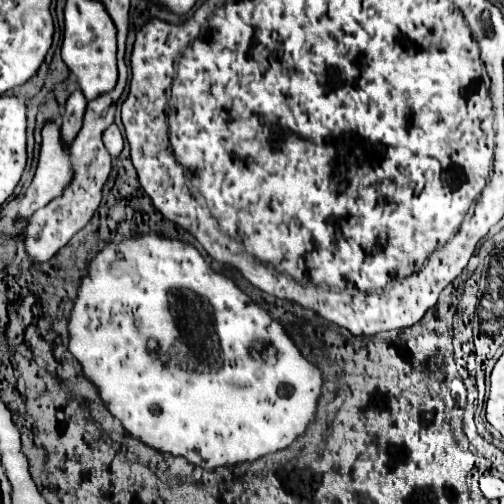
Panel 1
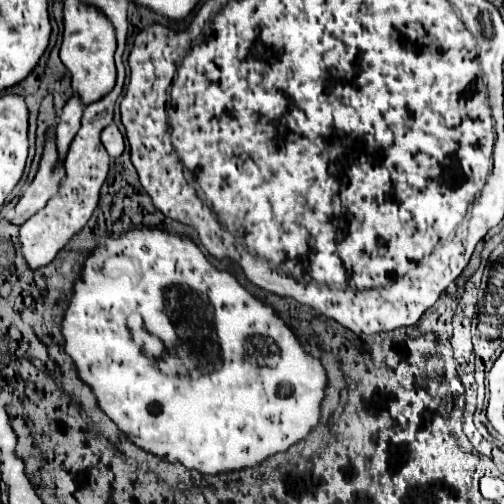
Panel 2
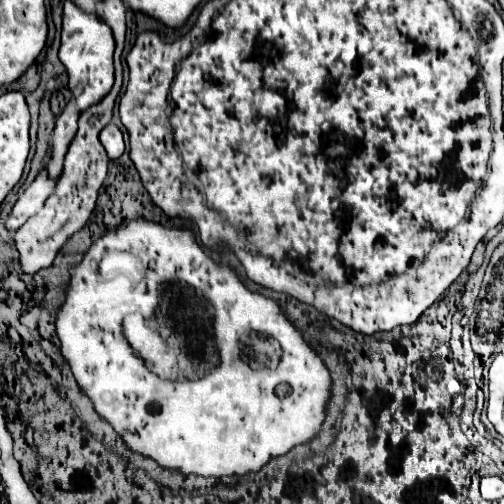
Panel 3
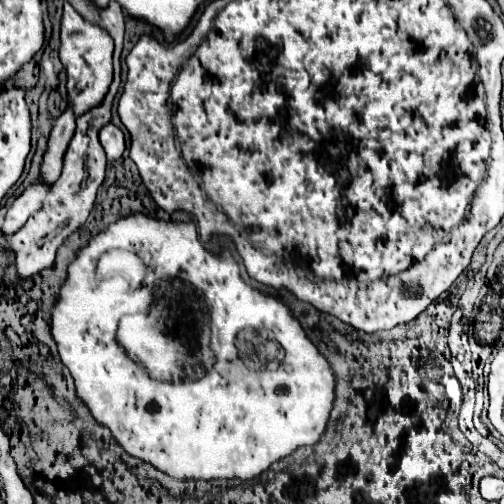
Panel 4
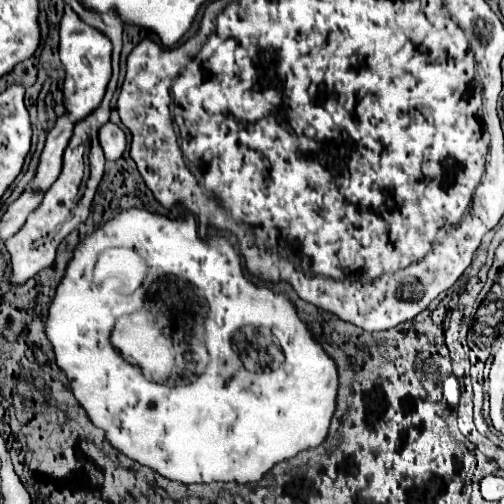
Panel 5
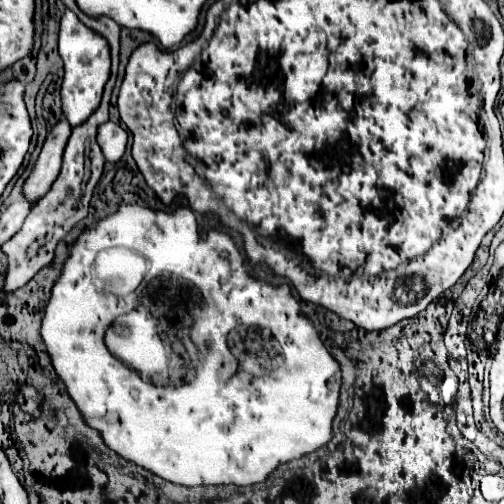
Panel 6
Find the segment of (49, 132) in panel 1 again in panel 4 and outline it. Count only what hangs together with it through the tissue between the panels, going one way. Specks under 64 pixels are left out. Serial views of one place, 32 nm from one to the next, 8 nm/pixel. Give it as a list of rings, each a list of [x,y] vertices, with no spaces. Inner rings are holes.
[[[36,180],[34,184],[30,184],[10,206],[2,222],[2,232],[10,236],[16,230],[20,230],[22,224],[40,210],[40,204],[44,202],[44,196],[48,196],[48,192],[50,192],[50,184],[44,184],[44,180]]]

